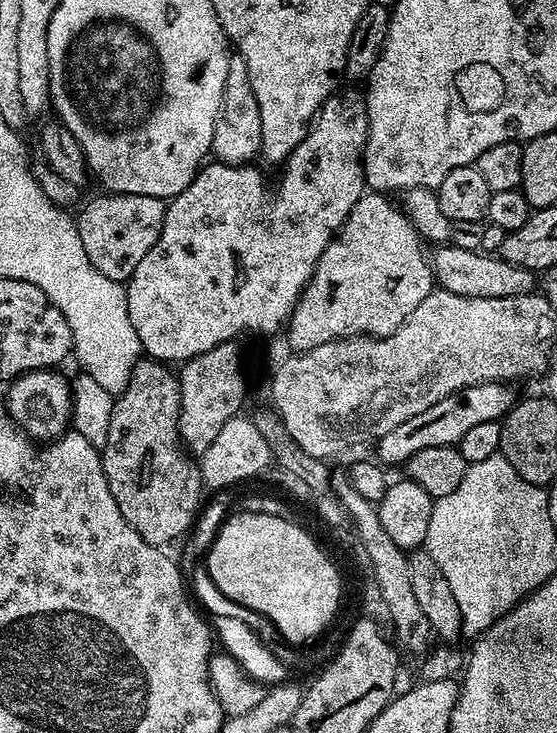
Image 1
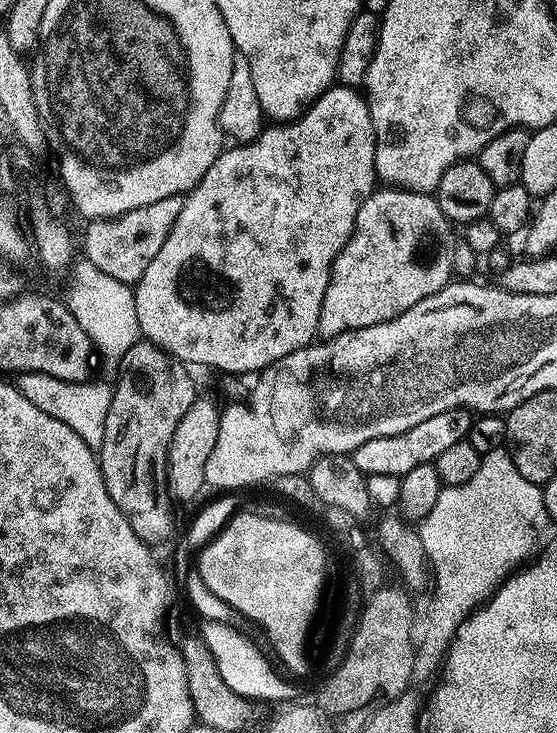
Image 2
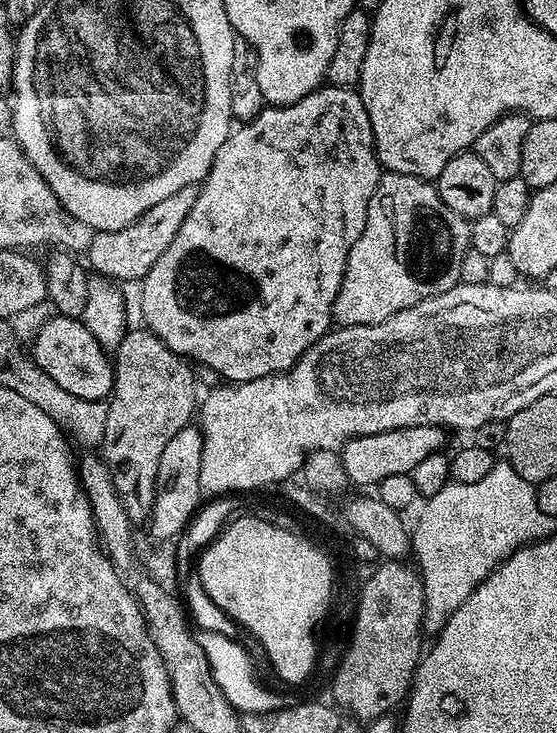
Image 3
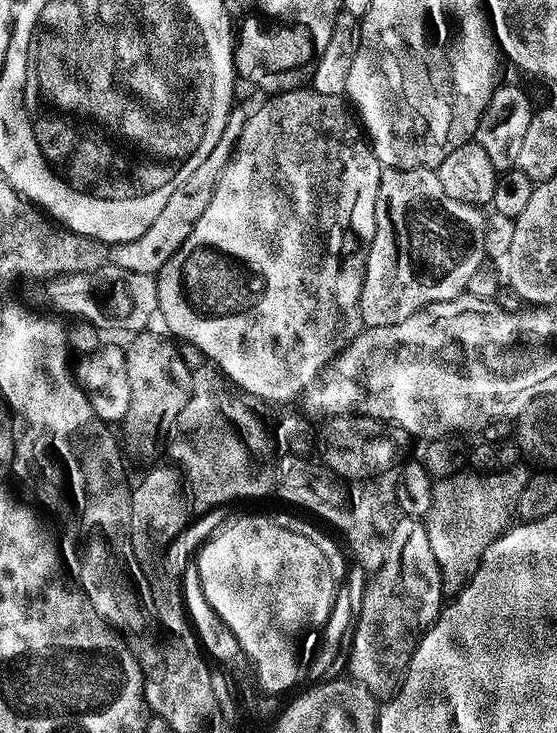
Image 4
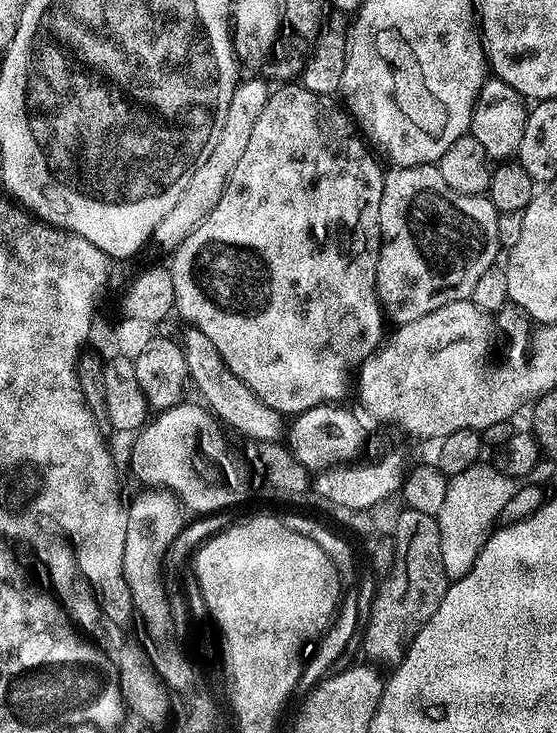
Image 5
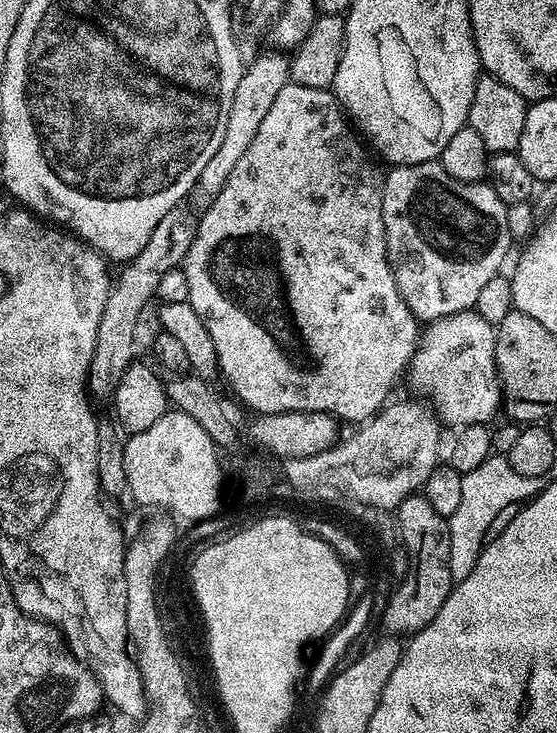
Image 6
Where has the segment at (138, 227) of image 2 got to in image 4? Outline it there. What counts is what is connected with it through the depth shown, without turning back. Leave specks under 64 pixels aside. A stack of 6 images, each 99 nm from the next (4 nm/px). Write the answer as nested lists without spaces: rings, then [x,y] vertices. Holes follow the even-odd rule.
[[[233,107],[232,113],[228,115],[226,130],[222,130],[222,138],[218,138],[218,146],[210,150],[210,158],[201,162],[194,169],[194,174],[190,174],[190,178],[186,178],[186,182],[182,182],[182,186],[178,186],[178,190],[170,194],[170,199],[166,201],[166,210],[162,210],[162,214],[158,214],[158,218],[150,222],[150,230],[146,230],[146,234],[141,234],[130,242],[111,245],[111,263],[122,266],[122,270],[134,270],[138,274],[155,276],[162,270],[162,266],[166,266],[166,262],[170,262],[170,258],[182,246],[182,242],[190,238],[194,222],[198,222],[198,218],[202,218],[203,212],[206,211],[206,206],[210,206],[210,198],[214,198],[214,186],[232,157],[232,149],[235,148],[249,115],[249,109]]]

